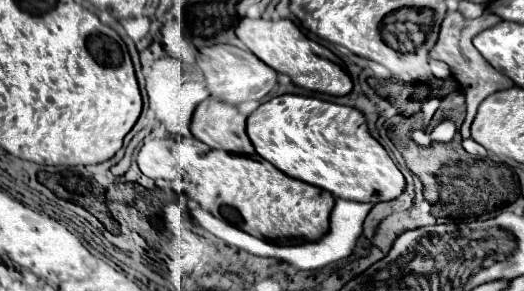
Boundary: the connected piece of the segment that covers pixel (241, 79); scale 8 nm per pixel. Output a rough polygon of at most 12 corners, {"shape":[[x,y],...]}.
{"shape":[[200,49],[210,97],[260,101],[278,73],[248,49]]}

